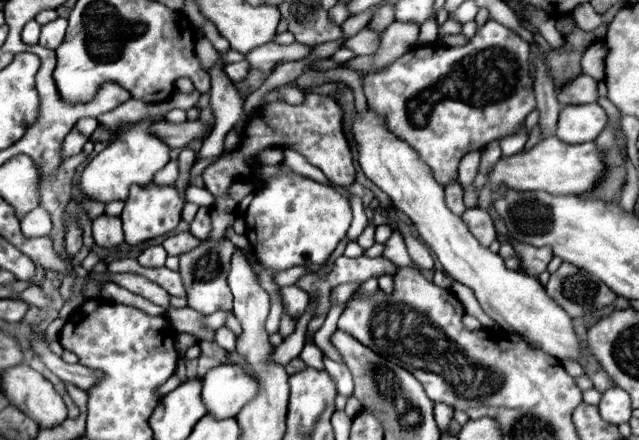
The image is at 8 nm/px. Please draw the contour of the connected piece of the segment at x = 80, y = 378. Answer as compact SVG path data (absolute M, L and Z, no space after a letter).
M34 334L30 342L32 342L34 352L42 358L42 362L44 362L62 382L70 382L70 384L76 384L78 388L90 390L92 386L96 386L96 384L104 378L104 372L86 368L86 366L82 366L82 364L66 364L62 358L58 358L56 354L52 354L50 348L48 348L42 340L38 340L38 334Z

